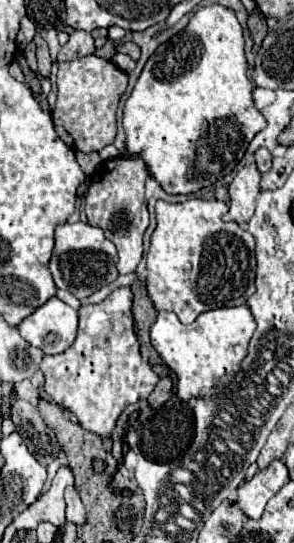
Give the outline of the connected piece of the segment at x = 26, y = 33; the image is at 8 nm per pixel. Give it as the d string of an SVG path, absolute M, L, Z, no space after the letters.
M23 18L23 20L21 20L21 30L19 30L19 34L17 34L17 44L19 44L19 48L25 48L25 46L33 40L33 36L35 36L35 26L33 26L33 22L31 22L29 18Z

